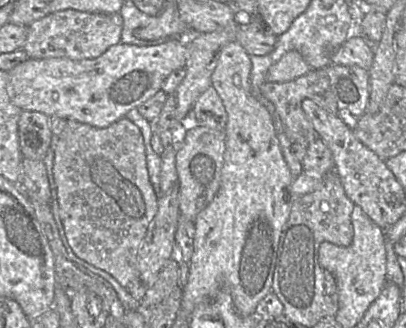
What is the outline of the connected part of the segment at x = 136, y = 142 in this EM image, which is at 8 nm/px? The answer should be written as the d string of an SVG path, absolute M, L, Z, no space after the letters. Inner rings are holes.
M126 117L105 128L67 119L63 131L52 142L53 178L59 216L67 242L76 256L113 276L139 303L152 306L164 301L179 284L180 264L172 258L162 267L155 283L146 288L137 267L137 254L148 227L158 211L158 197L150 182L143 136Z

